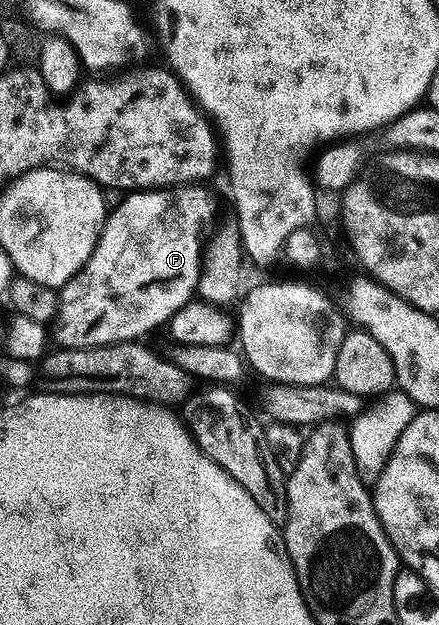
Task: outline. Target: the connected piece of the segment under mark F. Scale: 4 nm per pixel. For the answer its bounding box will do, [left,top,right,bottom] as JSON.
[54,181,216,347]

